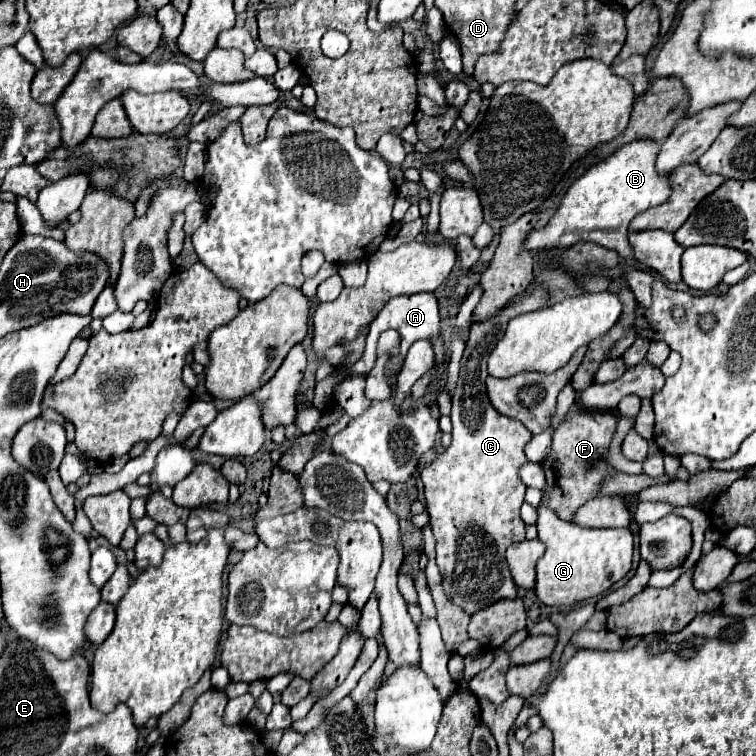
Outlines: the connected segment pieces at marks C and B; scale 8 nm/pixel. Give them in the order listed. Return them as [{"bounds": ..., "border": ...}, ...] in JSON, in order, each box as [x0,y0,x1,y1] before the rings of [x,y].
[{"bounds":[422,281,550,613],"border":[[[532,281],[530,289],[514,295],[508,305],[502,307],[492,319],[474,323],[470,327],[470,339],[464,349],[462,361],[460,361],[460,375],[458,383],[452,395],[452,445],[436,457],[432,465],[428,465],[422,471],[422,483],[424,483],[424,493],[426,493],[426,511],[430,515],[430,527],[436,537],[436,565],[442,573],[442,583],[448,599],[462,607],[468,613],[480,611],[482,607],[488,607],[490,603],[498,599],[510,599],[518,597],[516,583],[512,579],[510,567],[506,563],[504,551],[510,543],[522,541],[524,539],[524,521],[520,519],[520,505],[524,503],[524,493],[526,485],[518,477],[520,467],[528,461],[524,455],[526,443],[532,439],[532,433],[522,427],[516,419],[500,415],[488,395],[486,395],[486,359],[498,339],[502,339],[502,331],[506,329],[506,323],[520,313],[534,311],[538,307],[544,307],[550,299],[550,291],[542,281]]]},{"bounds":[524,139,670,258],"border":[[[650,139],[644,141],[634,141],[628,145],[622,145],[618,151],[614,151],[610,157],[606,157],[604,161],[594,163],[562,197],[556,213],[552,215],[552,219],[548,221],[546,227],[536,229],[528,235],[524,247],[528,251],[552,251],[552,249],[568,249],[580,241],[594,241],[600,246],[607,249],[615,250],[622,258],[632,258],[633,249],[628,241],[628,223],[642,211],[652,209],[662,205],[662,201],[666,201],[670,197],[670,185],[668,185],[668,177],[658,173],[654,167],[658,155],[658,143],[650,143]]]}]

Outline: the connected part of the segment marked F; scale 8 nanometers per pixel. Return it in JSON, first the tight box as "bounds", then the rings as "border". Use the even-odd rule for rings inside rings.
{"bounds":[542,407,616,521],"border":[[[572,407],[554,431],[550,455],[542,463],[548,483],[542,493],[550,499],[550,507],[554,507],[564,521],[570,521],[574,511],[596,495],[606,473],[614,471],[614,467],[606,459],[614,429],[616,417],[612,413],[598,411],[598,415],[586,415],[586,411],[578,411],[578,407]]]}

